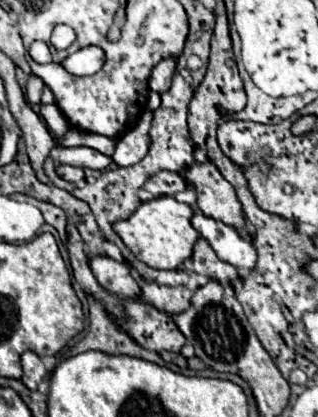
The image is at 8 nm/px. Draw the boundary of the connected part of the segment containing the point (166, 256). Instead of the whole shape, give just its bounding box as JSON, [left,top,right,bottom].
[113,197,199,269]

